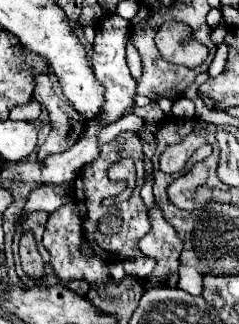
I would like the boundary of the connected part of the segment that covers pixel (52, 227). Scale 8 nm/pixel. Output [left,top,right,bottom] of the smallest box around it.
[42,200,110,284]

